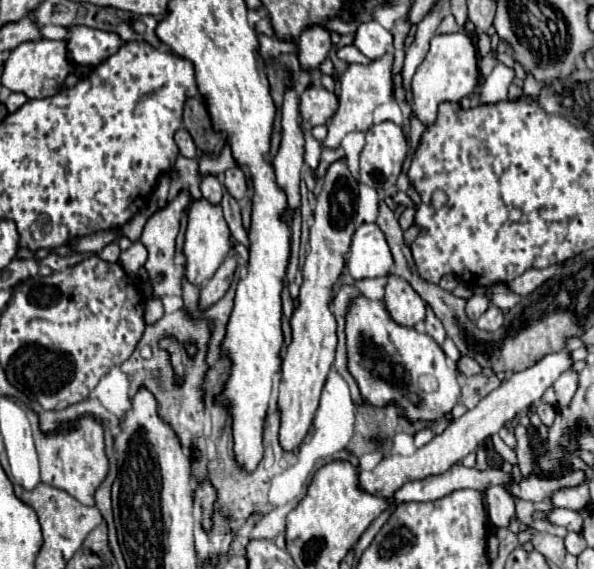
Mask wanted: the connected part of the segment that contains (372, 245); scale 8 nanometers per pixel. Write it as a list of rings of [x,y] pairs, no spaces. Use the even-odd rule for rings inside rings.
[[[363,223],[355,235],[349,249],[347,269],[355,281],[387,277],[393,267],[393,257],[383,237],[383,231],[375,223]]]

